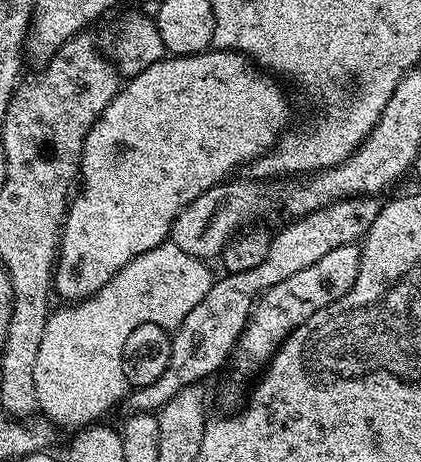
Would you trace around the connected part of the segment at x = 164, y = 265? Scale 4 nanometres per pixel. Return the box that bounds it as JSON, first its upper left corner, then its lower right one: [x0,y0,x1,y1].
[33,242,213,426]

